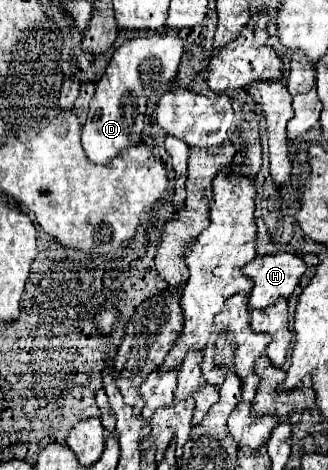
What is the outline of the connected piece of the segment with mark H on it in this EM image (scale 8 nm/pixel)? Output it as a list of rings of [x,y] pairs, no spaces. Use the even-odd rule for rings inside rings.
[[[278,252],[256,256],[248,266],[244,266],[244,274],[254,280],[250,308],[268,308],[278,298],[288,298],[300,284],[304,272],[306,264],[296,254]]]

